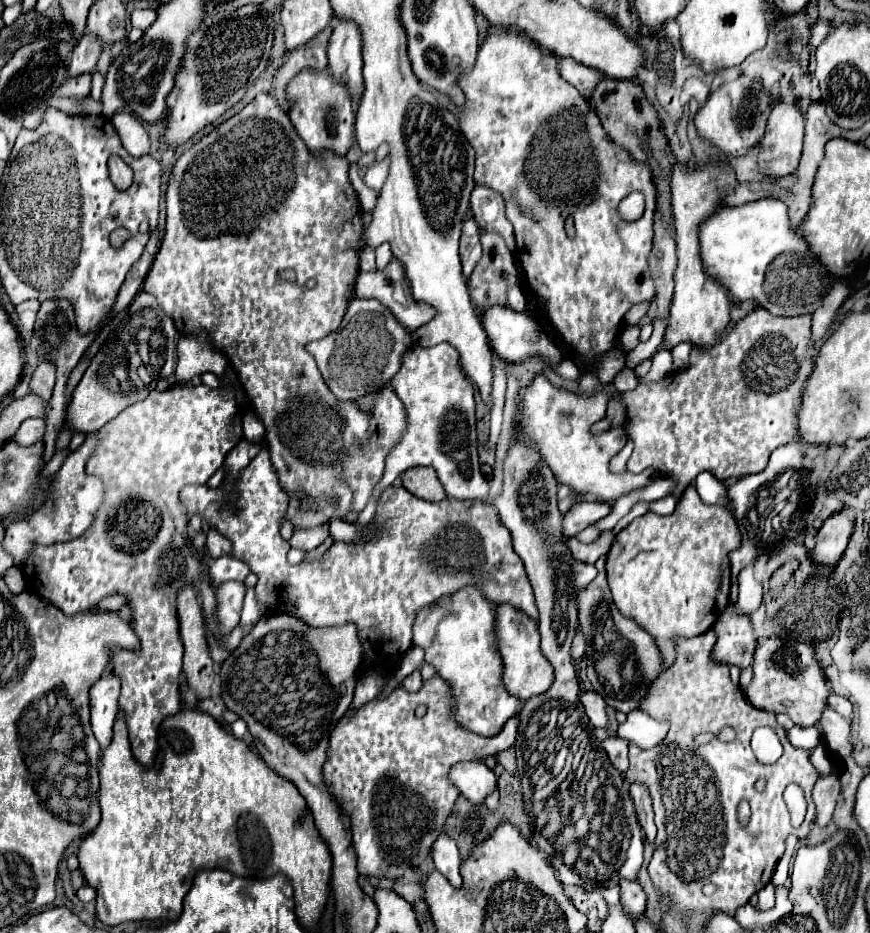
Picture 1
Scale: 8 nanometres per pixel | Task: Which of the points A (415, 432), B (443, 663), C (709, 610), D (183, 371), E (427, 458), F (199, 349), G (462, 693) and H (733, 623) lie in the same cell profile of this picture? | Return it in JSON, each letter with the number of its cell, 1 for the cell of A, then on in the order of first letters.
{"A":1,"B":2,"C":3,"D":4,"E":1,"F":4,"G":2,"H":5}

